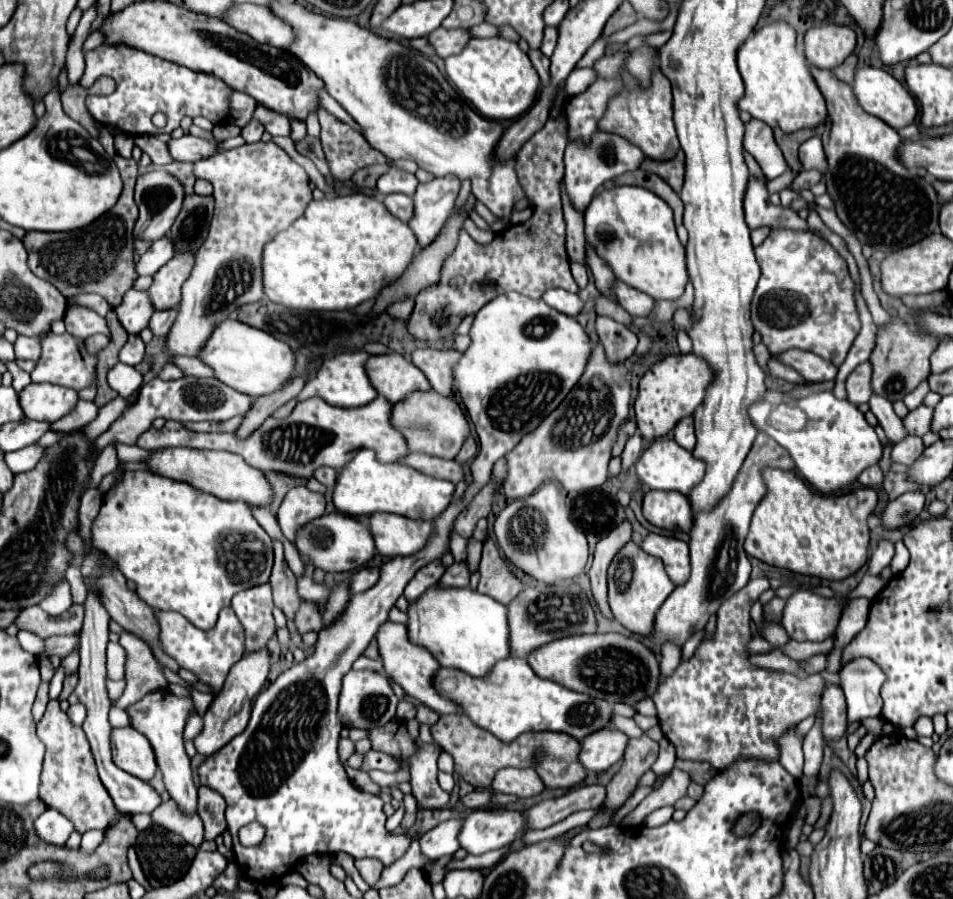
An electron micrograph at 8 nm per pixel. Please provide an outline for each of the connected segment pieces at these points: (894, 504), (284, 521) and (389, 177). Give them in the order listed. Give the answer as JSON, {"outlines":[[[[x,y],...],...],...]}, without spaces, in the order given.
{"outlines":[[[[921,490],[915,492],[905,492],[903,496],[891,500],[887,508],[881,514],[881,520],[887,528],[897,528],[897,526],[911,526],[919,512],[925,506],[925,494]]],[[[297,486],[289,490],[285,500],[281,502],[277,520],[281,532],[293,542],[295,528],[301,528],[303,524],[307,524],[307,520],[319,518],[323,514],[325,514],[325,496],[311,492],[307,486]]],[[[389,160],[389,172],[383,174],[377,182],[377,190],[381,194],[393,194],[393,192],[401,192],[407,196],[413,196],[417,190],[417,178],[409,172],[403,172],[399,168],[393,166],[393,162]]]]}

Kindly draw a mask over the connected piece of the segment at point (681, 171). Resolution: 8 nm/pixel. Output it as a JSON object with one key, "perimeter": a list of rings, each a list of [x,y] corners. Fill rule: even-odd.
{"perimeter":[[[679,152],[673,160],[669,162],[653,162],[653,160],[645,160],[641,164],[641,168],[645,172],[653,172],[657,176],[661,176],[675,192],[679,192],[683,188],[683,176],[685,176],[685,160],[683,160],[683,152]]]}

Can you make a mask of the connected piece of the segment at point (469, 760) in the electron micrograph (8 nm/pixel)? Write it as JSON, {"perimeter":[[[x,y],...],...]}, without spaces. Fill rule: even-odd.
{"perimeter":[[[447,714],[441,716],[439,722],[431,728],[431,734],[435,742],[453,756],[455,760],[455,774],[459,774],[467,784],[475,788],[489,788],[493,782],[493,776],[501,768],[535,768],[535,772],[541,776],[547,788],[571,788],[585,780],[587,770],[579,762],[581,742],[573,736],[567,736],[565,732],[527,732],[523,736],[517,736],[513,742],[503,742],[491,732],[477,728],[471,724],[463,714]],[[543,752],[539,760],[535,760],[535,754]]]}

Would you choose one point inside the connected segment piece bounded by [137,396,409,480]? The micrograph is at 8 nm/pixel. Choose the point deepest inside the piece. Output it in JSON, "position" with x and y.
{"position":[315,434]}

